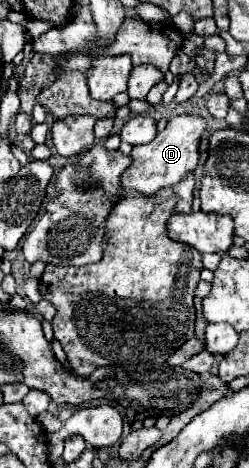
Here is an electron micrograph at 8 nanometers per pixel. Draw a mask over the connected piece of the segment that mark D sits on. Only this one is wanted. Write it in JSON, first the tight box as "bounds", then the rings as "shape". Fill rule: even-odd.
{"bounds":[122,115,208,195],"shape":[[[176,115],[176,117],[168,119],[166,129],[162,133],[158,133],[156,139],[152,139],[150,143],[136,145],[132,149],[132,153],[130,153],[132,165],[128,167],[128,171],[124,173],[124,179],[122,179],[122,195],[126,195],[128,191],[140,191],[144,195],[154,195],[162,187],[172,187],[184,175],[192,173],[200,159],[198,145],[200,145],[200,139],[202,139],[206,127],[208,127],[206,119],[202,119],[198,115]]]}

